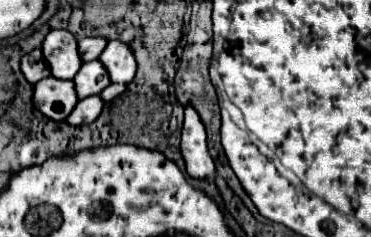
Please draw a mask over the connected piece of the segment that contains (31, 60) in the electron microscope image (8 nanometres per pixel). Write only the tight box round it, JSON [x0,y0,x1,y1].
[22,50,50,84]

